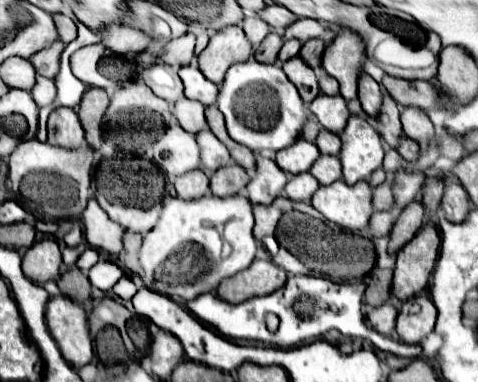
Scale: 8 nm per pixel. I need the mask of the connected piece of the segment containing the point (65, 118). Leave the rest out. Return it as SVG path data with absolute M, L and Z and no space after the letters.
M57 108L49 116L49 142L65 148L85 146L85 132L73 108Z

